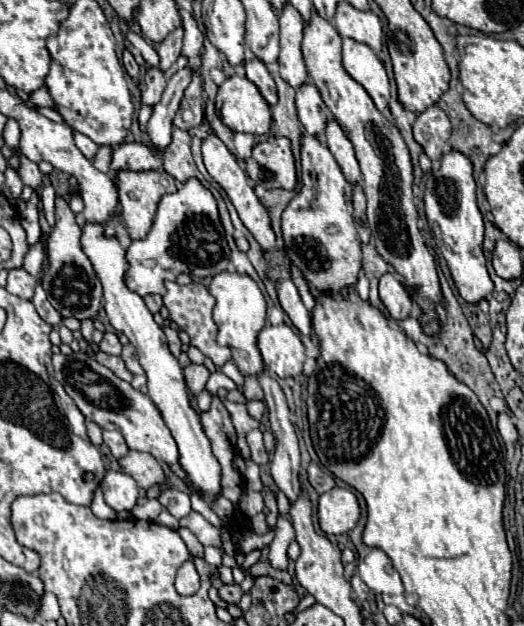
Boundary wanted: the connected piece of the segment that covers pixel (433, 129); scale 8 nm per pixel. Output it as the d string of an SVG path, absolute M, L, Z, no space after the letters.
M437 105L421 111L413 123L413 135L431 161L441 159L441 145L451 137L451 123L445 111Z

